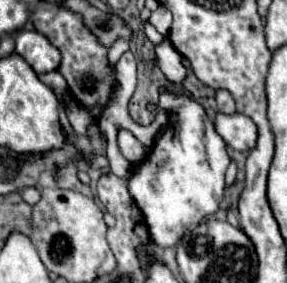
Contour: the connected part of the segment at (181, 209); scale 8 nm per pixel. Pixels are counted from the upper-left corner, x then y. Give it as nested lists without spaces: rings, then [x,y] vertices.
[[[162,93],[160,107],[170,115],[172,125],[150,149],[146,161],[138,163],[136,171],[132,173],[132,177],[128,181],[128,191],[144,215],[152,243],[156,243],[160,247],[174,247],[190,227],[198,225],[202,219],[206,219],[208,215],[214,215],[218,211],[220,201],[224,199],[224,187],[226,187],[224,173],[230,163],[230,157],[226,153],[224,139],[214,131],[214,125],[206,117],[204,107],[200,103],[196,103],[192,97],[188,97],[188,95],[172,97],[170,93]]]

